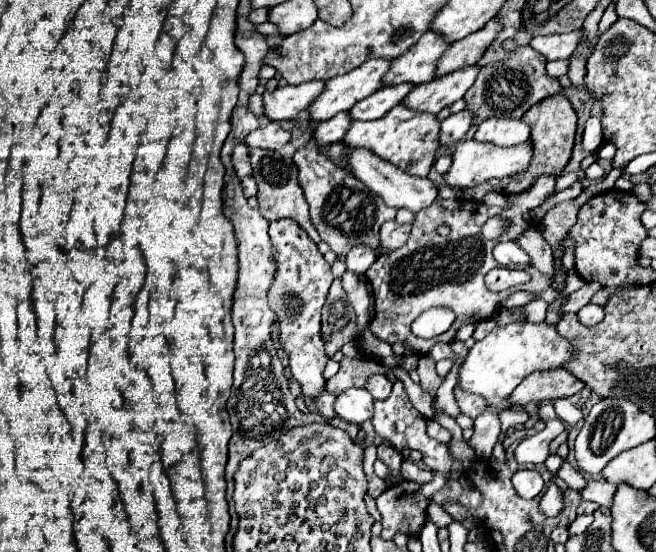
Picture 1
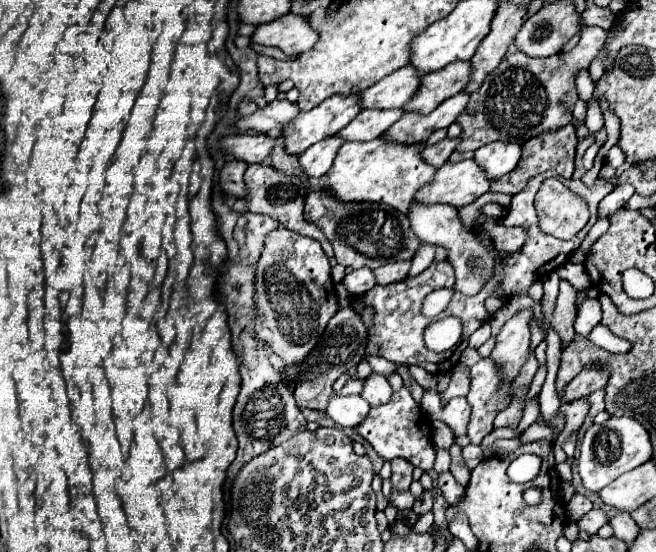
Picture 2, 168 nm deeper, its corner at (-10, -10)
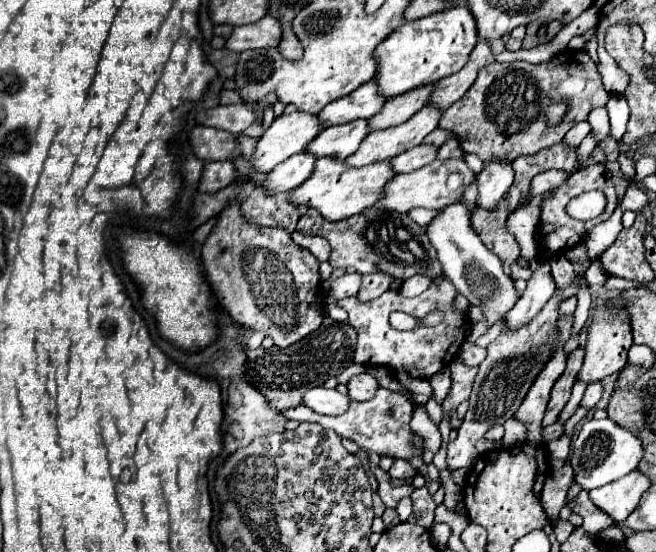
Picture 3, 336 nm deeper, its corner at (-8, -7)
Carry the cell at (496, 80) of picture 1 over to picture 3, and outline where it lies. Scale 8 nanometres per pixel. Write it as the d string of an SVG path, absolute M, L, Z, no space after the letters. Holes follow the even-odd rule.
M562 51L556 57L552 57L550 61L544 61L538 65L532 65L526 61L492 63L478 73L478 79L468 89L468 93L444 111L444 115L440 119L440 127L452 131L458 137L460 147L464 151L476 153L482 161L492 159L492 157L512 161L518 155L532 155L540 149L560 143L564 139L566 131L576 121L586 119L592 107L604 107L608 97L610 97L610 93L606 93L606 89L602 87L596 63L590 59L590 55L586 51ZM554 101L566 101L568 111L566 111L566 117L562 117L562 121L552 127L552 125L546 125L546 107Z

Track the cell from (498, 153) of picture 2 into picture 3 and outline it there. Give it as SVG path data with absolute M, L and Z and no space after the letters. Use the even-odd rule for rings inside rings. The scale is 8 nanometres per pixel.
M484 161L484 169L476 177L478 181L478 205L494 209L514 181L514 171L508 161Z

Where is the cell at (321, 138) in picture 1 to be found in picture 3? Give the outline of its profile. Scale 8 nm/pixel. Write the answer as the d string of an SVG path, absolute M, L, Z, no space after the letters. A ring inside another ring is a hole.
M302 151L302 153L296 153L294 157L288 157L286 161L282 161L282 165L276 165L272 169L270 177L266 179L266 189L274 193L292 191L298 185L302 185L306 177L310 177L314 165L316 165L316 159L312 157L310 151Z

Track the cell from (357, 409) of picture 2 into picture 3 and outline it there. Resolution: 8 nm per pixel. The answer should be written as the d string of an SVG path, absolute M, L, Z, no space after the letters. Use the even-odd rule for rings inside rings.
M314 387L306 393L304 405L310 407L316 413L324 415L342 415L350 407L350 397L348 393L340 393L336 389L326 389L326 387Z

